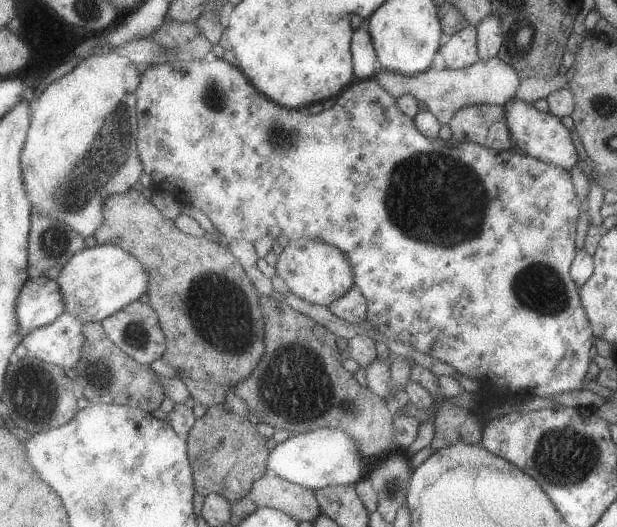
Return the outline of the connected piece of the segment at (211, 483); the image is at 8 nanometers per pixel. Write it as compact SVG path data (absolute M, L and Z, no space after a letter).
M225 406L208 407L208 411L196 420L191 429L188 441L188 453L194 470L194 485L198 494L208 497L211 493L226 496L232 503L249 496L254 482L269 474L268 462L270 460L269 446L259 430L247 416L239 416Z

